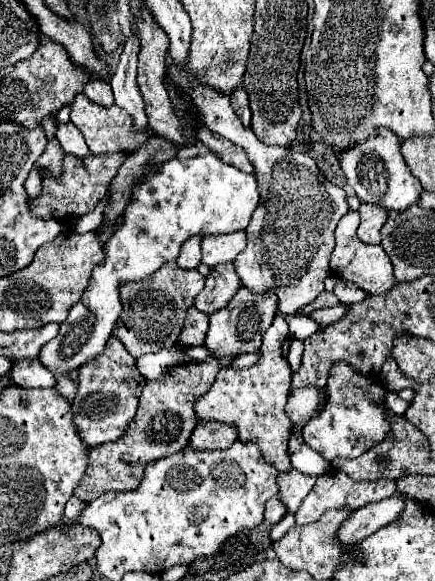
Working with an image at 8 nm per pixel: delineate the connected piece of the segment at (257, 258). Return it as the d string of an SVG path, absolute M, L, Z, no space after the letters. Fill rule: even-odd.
M197 79L189 81L191 85L191 97L195 103L197 113L201 115L201 121L211 133L217 133L235 145L243 147L251 163L255 165L255 177L259 183L259 193L261 201L257 209L251 215L251 223L247 225L247 247L245 251L235 259L235 271L239 275L239 281L245 289L255 291L257 295L263 295L267 291L273 291L277 295L277 311L281 315L297 315L305 305L317 299L317 295L323 291L325 279L331 275L329 259L333 253L333 243L335 243L335 229L339 219L349 211L347 205L347 195L341 187L329 183L321 171L317 169L315 161L307 153L297 153L291 147L269 147L261 143L251 129L245 129L231 109L229 97L223 95L221 91L215 91L209 85L201 85Z

